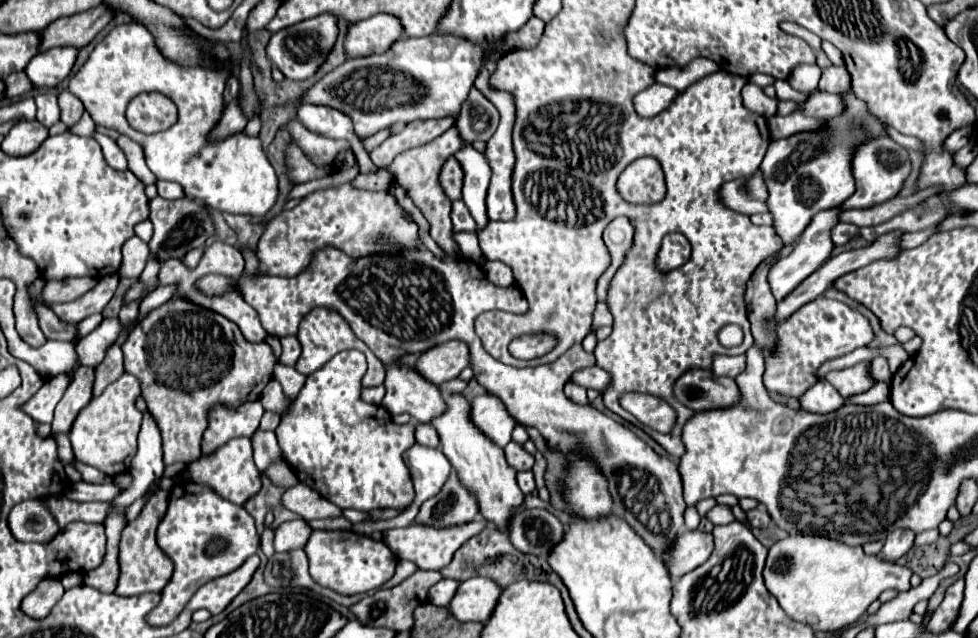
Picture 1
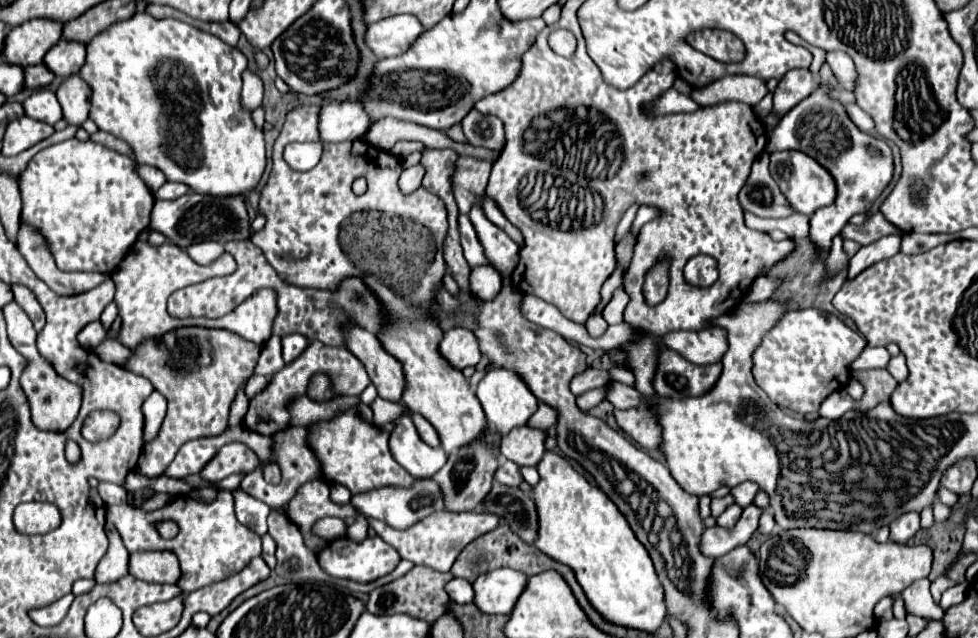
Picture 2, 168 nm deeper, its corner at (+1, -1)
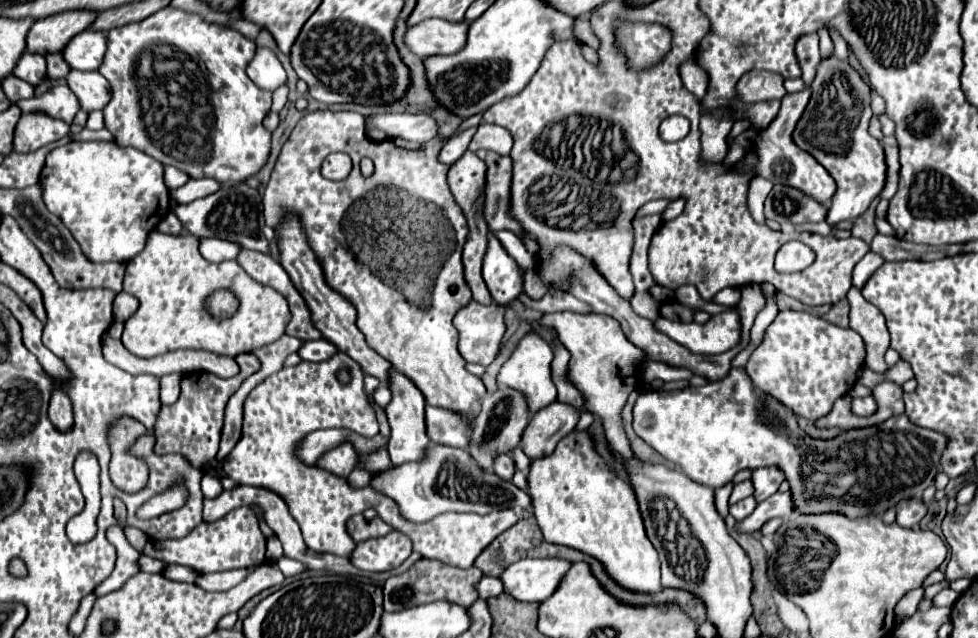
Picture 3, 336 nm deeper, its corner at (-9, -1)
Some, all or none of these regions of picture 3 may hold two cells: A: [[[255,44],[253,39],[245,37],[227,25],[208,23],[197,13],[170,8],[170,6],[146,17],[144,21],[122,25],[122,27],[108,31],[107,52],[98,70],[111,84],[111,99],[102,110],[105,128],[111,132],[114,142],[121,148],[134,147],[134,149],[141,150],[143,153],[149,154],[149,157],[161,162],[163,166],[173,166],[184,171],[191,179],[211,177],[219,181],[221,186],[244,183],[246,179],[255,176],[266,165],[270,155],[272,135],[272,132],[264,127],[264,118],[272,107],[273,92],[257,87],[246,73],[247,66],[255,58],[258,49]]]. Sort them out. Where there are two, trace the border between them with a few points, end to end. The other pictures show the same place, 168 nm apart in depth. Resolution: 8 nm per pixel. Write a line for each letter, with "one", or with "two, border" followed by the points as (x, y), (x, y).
A: one

